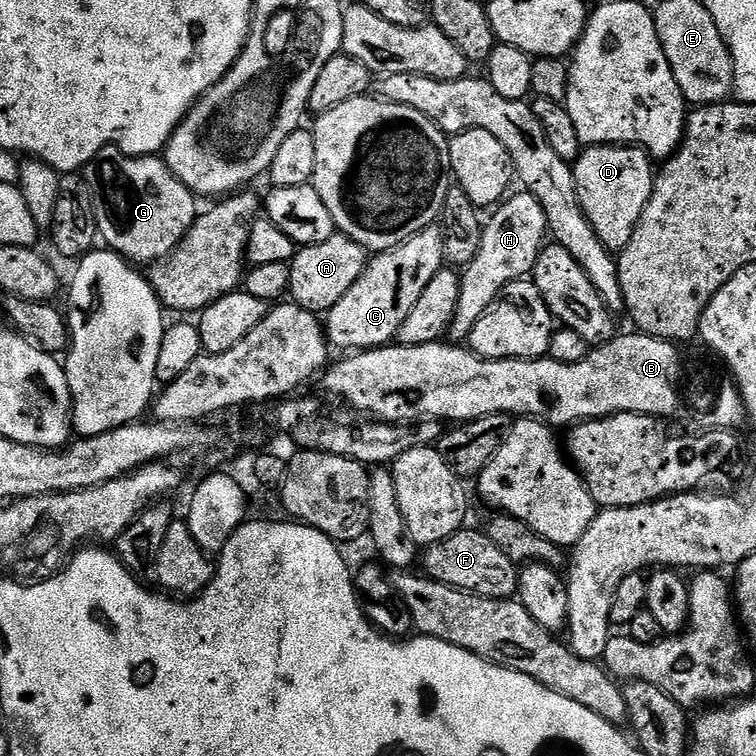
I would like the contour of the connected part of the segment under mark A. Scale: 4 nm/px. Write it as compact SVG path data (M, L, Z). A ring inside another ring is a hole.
M343 234L326 238L326 242L321 244L301 247L290 262L288 291L291 303L317 314L328 313L340 301L342 294L346 294L346 290L358 282L369 259L369 253L362 245Z

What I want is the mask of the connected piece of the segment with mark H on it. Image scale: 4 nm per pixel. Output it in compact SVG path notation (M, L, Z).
M517 192L517 196L509 195L491 213L493 216L489 220L487 217L482 234L482 246L478 246L474 262L470 262L467 268L463 269L458 310L454 310L454 318L448 328L448 336L453 341L467 341L474 326L478 326L478 318L482 318L482 314L490 310L492 303L499 298L500 291L510 281L531 277L532 267L540 257L540 249L549 239L546 210L542 210L542 202L538 202L538 198L534 198L529 192Z

